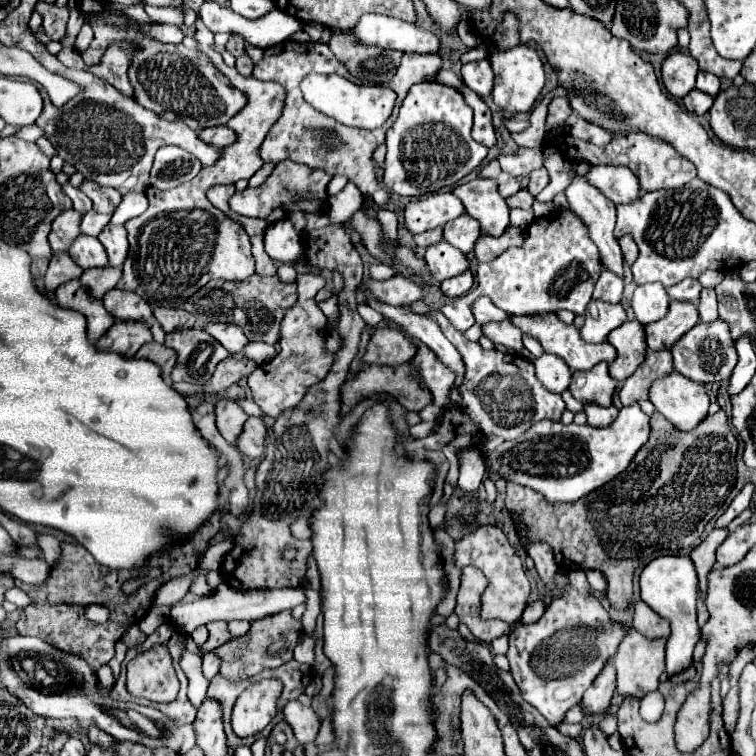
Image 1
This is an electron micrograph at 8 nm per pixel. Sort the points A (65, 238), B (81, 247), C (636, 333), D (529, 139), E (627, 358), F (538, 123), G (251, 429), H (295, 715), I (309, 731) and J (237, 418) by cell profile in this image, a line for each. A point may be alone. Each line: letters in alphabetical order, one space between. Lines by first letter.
A
B
C E
D F
G
H I
J

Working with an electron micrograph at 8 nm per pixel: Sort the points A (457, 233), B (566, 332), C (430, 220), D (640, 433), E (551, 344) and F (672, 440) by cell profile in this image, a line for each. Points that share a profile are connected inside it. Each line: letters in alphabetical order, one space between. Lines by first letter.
A
B E
C
D
F

